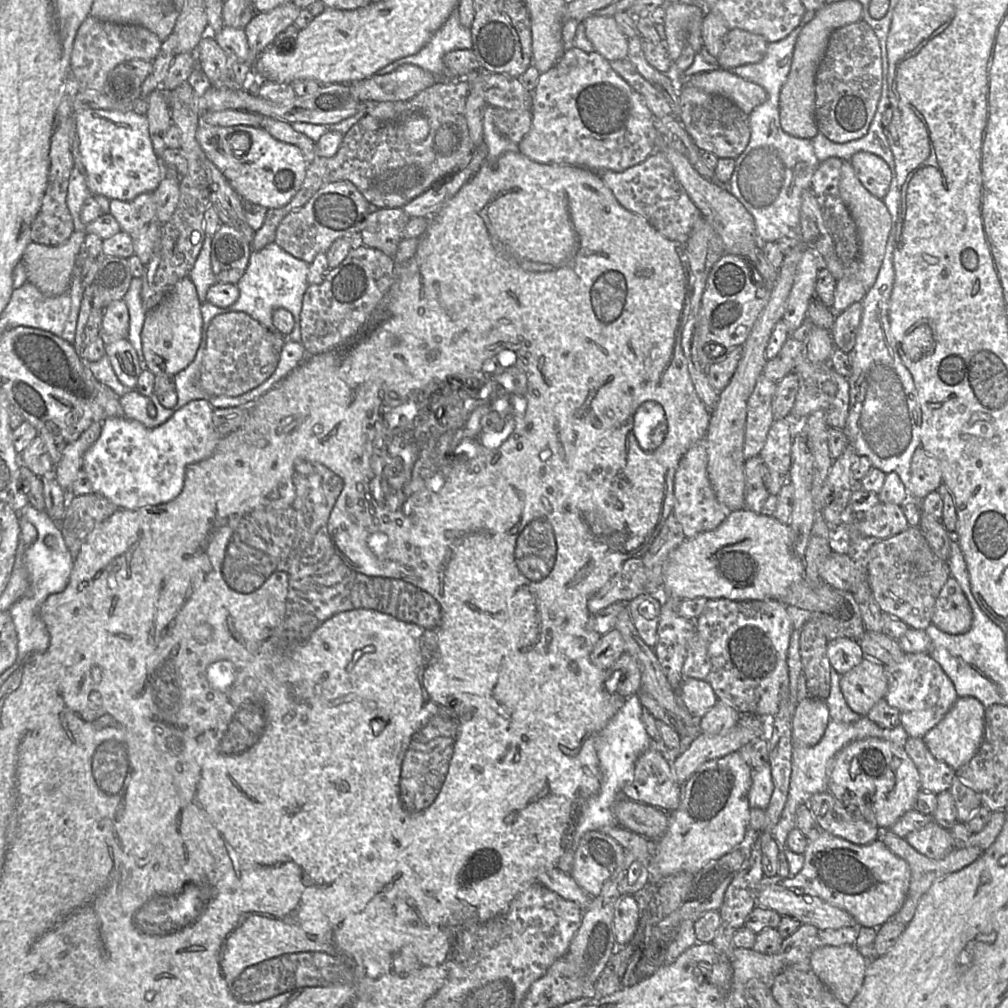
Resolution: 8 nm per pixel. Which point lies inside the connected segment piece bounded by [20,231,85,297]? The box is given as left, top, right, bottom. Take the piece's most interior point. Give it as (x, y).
(50, 268)

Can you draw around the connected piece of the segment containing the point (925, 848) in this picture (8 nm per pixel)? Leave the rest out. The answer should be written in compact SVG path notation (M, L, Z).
M935 821L930 822L922 829L910 832L904 839L917 852L930 859L943 859L953 849L948 831Z

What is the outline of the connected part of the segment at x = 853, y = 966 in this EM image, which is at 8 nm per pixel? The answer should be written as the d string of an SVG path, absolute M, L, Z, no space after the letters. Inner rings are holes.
M850 945L823 946L810 956L813 972L846 1007L862 988L868 961Z

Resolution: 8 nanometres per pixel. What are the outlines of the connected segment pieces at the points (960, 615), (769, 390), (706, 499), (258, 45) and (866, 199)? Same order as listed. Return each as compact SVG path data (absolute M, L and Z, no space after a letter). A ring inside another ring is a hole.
M950 576L942 587L932 614L932 625L952 635L964 634L971 628L973 613L959 583Z
M761 374L747 402L743 455L746 460L758 455L764 447L773 424L772 399L776 383Z
M706 436L693 444L681 458L674 476L674 506L672 514L682 526L686 538L713 530L726 518L728 511L718 501L707 474Z
M293 1L285 3L268 12L256 13L245 26L252 60L272 45L278 34L292 25L302 9Z
M843 161L842 163L838 194L858 230L860 252L855 276L863 284L864 288L869 291L876 281L885 255L886 245L892 230L891 215L885 203L873 196L861 184L850 161Z

